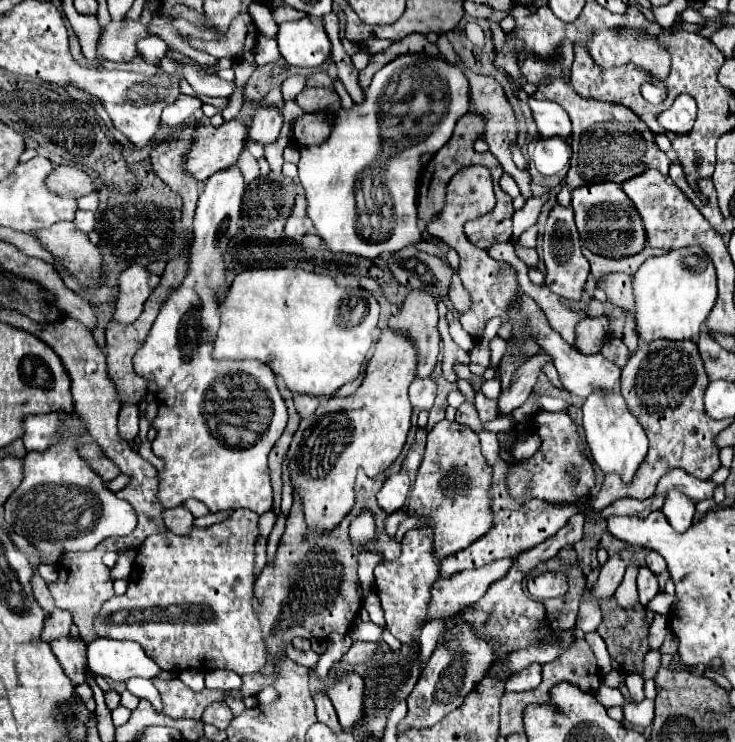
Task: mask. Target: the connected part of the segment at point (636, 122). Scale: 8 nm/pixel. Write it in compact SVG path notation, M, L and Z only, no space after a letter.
M560 78L552 80L550 84L540 84L534 98L560 104L572 120L572 158L570 170L566 174L566 182L570 188L598 182L622 184L624 180L648 168L656 168L662 174L668 174L668 156L656 146L650 128L646 128L646 124L628 108L610 102L586 100Z

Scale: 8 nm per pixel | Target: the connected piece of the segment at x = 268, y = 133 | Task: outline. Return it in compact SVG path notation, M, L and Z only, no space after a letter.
M260 106L256 108L250 124L250 138L268 144L278 138L278 132L282 128L282 114L274 106Z

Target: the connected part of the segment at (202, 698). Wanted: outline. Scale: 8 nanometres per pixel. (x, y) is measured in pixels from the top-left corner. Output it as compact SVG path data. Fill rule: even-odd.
M152 680L156 688L160 688L160 696L164 702L164 714L170 718L194 718L200 720L204 708L212 702L222 700L222 690L208 690L204 688L202 692L194 692L188 688L182 680Z

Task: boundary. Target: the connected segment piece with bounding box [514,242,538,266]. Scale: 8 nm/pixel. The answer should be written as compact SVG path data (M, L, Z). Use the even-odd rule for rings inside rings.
M514 242L514 248L516 248L516 254L518 254L518 258L522 262L526 262L528 266L536 266L538 264L538 254L536 254L534 248L524 248L518 242Z

